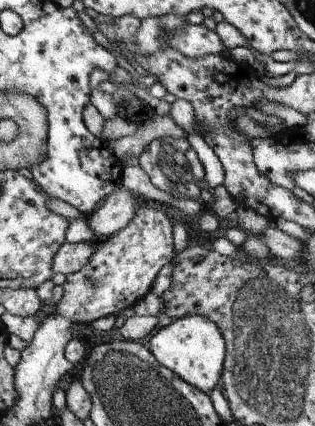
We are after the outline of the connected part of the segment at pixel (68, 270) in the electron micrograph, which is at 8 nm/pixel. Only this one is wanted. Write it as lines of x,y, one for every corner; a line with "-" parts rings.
64,242
52,259
52,270
69,275
82,268
91,257
98,242
81,242
78,244

